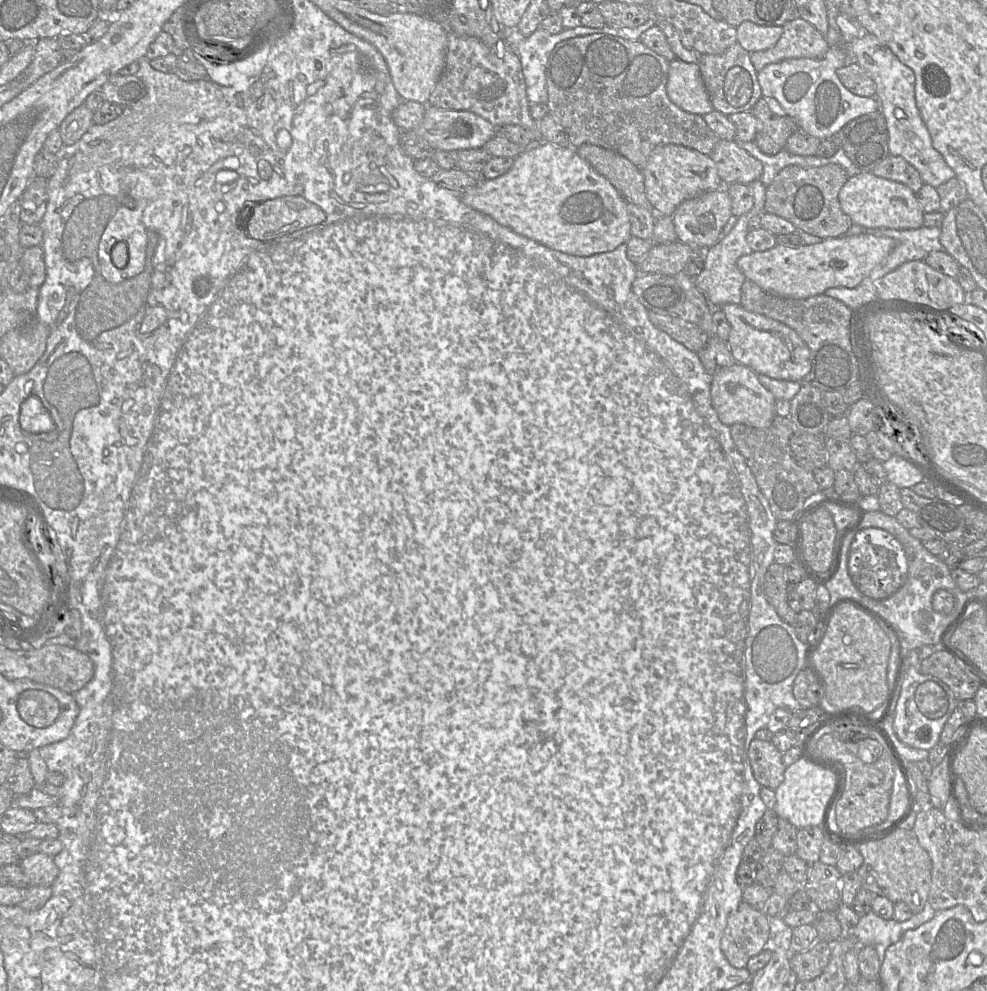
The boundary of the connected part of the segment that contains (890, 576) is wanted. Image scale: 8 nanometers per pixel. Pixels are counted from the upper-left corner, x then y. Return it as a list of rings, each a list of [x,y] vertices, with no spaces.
[[[866,528],[853,538],[848,572],[861,593],[873,599],[887,599],[905,583],[908,561],[902,545],[892,534],[879,528]]]

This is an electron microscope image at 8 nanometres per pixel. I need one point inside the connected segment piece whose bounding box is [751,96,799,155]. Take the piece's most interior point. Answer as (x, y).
(772, 131)

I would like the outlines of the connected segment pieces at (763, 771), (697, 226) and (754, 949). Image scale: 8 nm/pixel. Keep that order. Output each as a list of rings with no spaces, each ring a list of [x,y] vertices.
[[[754,738],[748,747],[748,758],[755,779],[762,787],[775,790],[784,779],[783,753],[772,741]]]
[[[721,187],[682,202],[673,213],[672,219],[677,239],[705,252],[719,241],[722,229],[731,215],[731,198],[726,187]]]
[[[742,901],[728,919],[721,938],[721,950],[727,961],[735,968],[746,968],[748,961],[758,955],[770,943],[769,916],[764,910],[753,908]]]

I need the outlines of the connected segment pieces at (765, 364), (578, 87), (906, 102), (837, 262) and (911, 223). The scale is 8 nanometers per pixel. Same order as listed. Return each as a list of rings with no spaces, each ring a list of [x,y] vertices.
[[[724,304],[721,309],[730,324],[728,348],[735,362],[757,374],[787,381],[801,381],[811,369],[811,353],[807,344],[792,328],[762,314],[745,310],[741,304]]]
[[[597,33],[586,36],[570,38],[558,43],[551,52],[546,65],[546,86],[548,92],[547,105],[549,113],[558,121],[569,136],[570,145],[576,149],[583,144],[591,144],[614,151],[635,164],[640,170],[643,169],[652,151],[661,145],[682,145],[700,153],[710,155],[719,137],[708,127],[702,115],[686,112],[675,105],[667,94],[667,81],[669,64],[666,58],[657,54],[639,40],[627,40],[611,34]]]
[[[869,32],[847,45],[851,57],[867,72],[876,85],[875,98],[884,114],[888,129],[890,155],[901,156],[920,174],[924,184],[937,188],[955,176],[943,156],[933,147],[930,134],[922,120],[915,99],[915,75],[889,47]]]
[[[872,234],[843,235],[823,239],[817,244],[798,247],[776,245],[762,251],[742,256],[738,269],[747,280],[756,283],[764,291],[792,299],[806,299],[823,294],[834,287],[854,288],[894,249],[896,241]]]
[[[860,172],[851,176],[842,186],[839,195],[842,211],[852,223],[869,229],[916,229],[923,226],[924,211],[915,193],[906,185]]]

